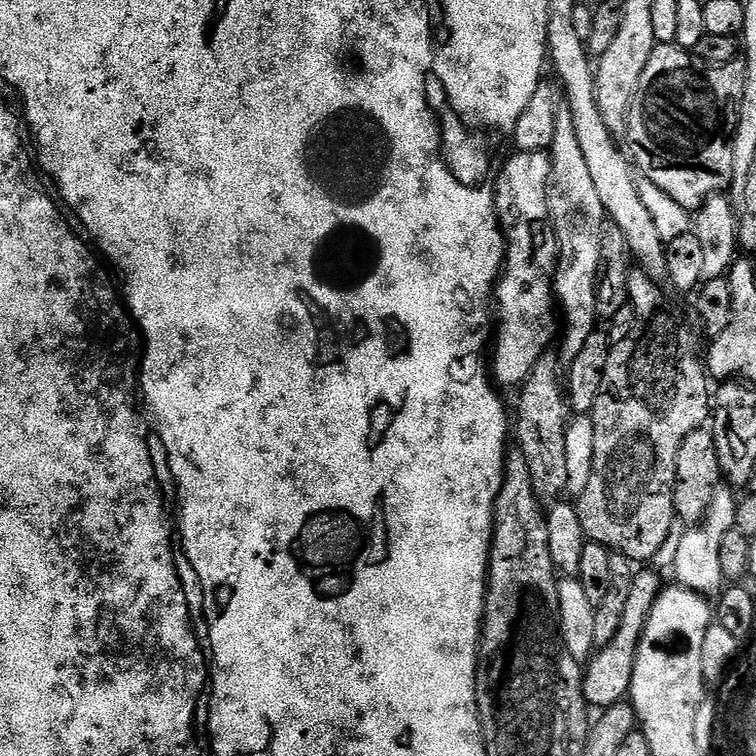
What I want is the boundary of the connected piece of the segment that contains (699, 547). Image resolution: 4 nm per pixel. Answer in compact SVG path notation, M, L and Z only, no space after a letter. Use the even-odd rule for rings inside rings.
M721 486L716 489L716 497L712 500L712 505L708 513L698 526L687 529L688 532L676 544L676 557L672 564L676 567L676 576L681 585L691 588L692 591L700 593L705 598L712 598L725 587L726 581L722 574L722 562L720 560L720 550L722 538L725 532L736 527L736 505L737 497L733 489L728 486Z

